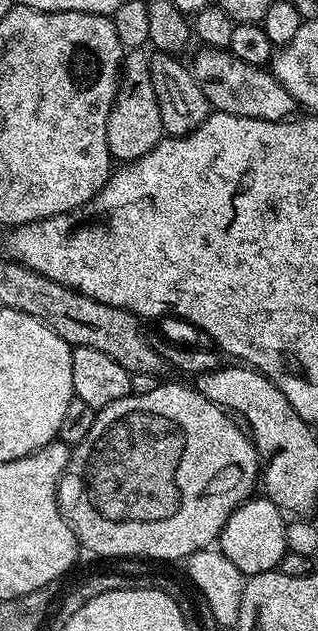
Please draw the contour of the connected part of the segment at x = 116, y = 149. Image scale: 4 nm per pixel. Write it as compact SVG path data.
M143 48L126 51L119 75L119 91L115 94L115 103L109 112L107 143L112 159L119 164L136 162L141 156L148 154L165 136L161 124L161 108L153 92L152 55L146 52Z

